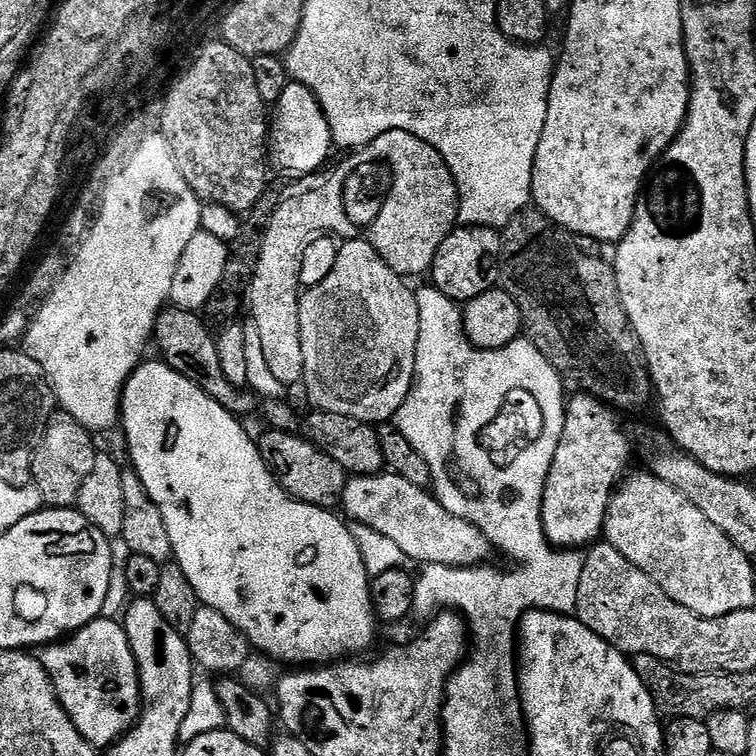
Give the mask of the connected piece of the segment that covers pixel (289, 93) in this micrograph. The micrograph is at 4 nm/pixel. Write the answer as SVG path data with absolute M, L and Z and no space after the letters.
M288 82L280 101L276 104L276 112L270 116L270 164L280 172L297 172L300 176L308 176L316 172L334 152L332 134L328 119L324 116L324 107L310 89L299 82Z

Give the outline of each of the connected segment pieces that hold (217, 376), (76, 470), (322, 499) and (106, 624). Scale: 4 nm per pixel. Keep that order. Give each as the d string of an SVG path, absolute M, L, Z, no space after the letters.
M175 306L165 307L156 318L154 344L157 344L161 352L159 352L161 359L172 369L178 370L184 376L193 377L203 391L210 394L227 412L237 418L245 418L244 416L259 409L259 397L250 390L236 389L222 374L216 339L201 318L202 316L197 313L182 311Z
M63 410L53 411L44 425L44 434L39 437L35 456L32 458L32 484L42 494L45 505L49 508L73 507L82 490L82 482L90 478L98 449L93 433L83 428L70 414Z
M264 430L258 436L260 453L280 487L295 500L313 504L319 508L335 509L344 499L344 487L348 485L349 475L321 448L316 448L303 435L293 432L273 432Z
M119 619L92 620L71 636L57 640L55 644L43 645L39 649L38 659L78 734L92 743L93 748L104 750L115 744L132 729L132 725L140 717L140 671L136 669L136 659Z

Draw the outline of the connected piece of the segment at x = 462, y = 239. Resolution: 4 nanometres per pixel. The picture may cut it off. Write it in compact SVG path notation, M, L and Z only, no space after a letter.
M457 226L442 242L430 269L435 291L446 294L457 302L478 298L478 294L497 287L500 279L500 265L504 241L501 233L494 228Z

